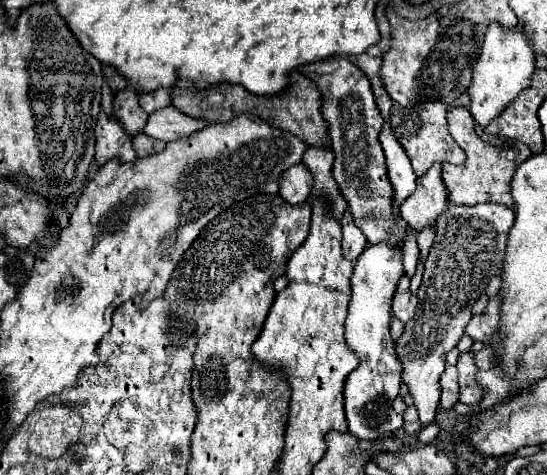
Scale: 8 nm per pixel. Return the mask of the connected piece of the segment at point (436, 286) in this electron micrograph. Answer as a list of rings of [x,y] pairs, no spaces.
[[[476,204],[476,206],[450,206],[436,220],[436,238],[430,248],[428,260],[424,264],[422,286],[418,288],[420,306],[416,308],[416,318],[404,324],[402,336],[396,340],[396,354],[402,364],[402,384],[408,388],[408,394],[414,400],[418,410],[418,420],[422,426],[428,426],[434,420],[438,402],[440,402],[440,376],[446,368],[446,354],[458,344],[464,334],[466,324],[472,318],[472,304],[484,294],[484,288],[490,278],[500,276],[504,254],[506,254],[506,238],[514,224],[514,210],[500,204]]]

